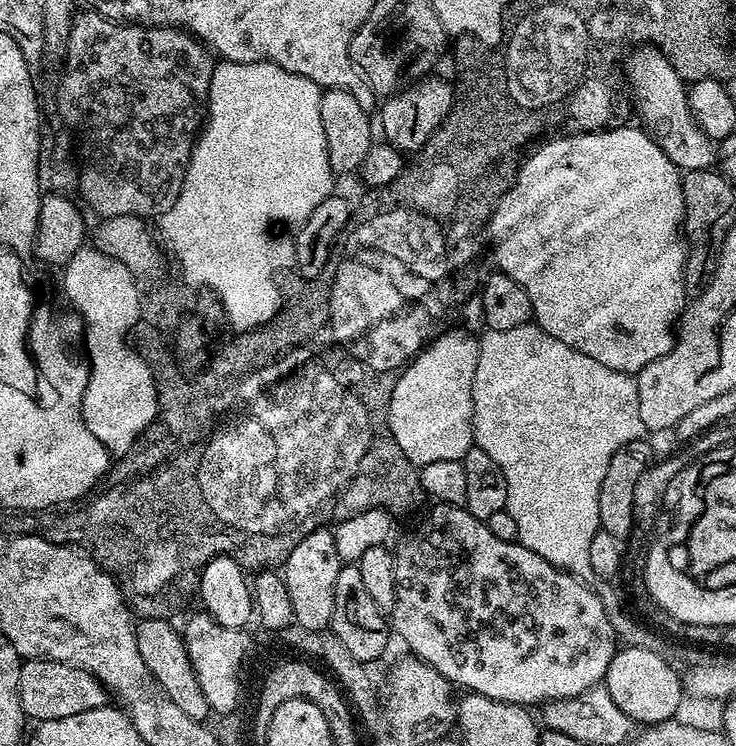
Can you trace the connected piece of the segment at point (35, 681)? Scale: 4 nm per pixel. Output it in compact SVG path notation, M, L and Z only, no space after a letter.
M30 660L21 663L22 710L32 722L70 718L70 714L82 714L87 708L102 708L109 703L110 696L103 684L92 677L85 668L75 668L60 660Z

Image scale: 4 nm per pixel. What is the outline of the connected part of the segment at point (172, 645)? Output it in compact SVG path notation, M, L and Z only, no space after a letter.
M141 619L136 624L136 641L138 654L142 654L142 662L146 662L160 691L168 695L170 702L174 702L174 706L178 706L182 714L190 714L190 718L201 722L207 721L210 709L206 702L206 694L202 694L202 686L198 686L198 678L192 669L192 663L184 645L184 637L178 628L168 620Z

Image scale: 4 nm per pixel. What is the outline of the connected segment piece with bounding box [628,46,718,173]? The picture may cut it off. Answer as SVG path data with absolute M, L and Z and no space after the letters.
M640 46L629 52L632 53L628 56L628 84L632 87L632 104L636 107L637 114L640 115L639 123L681 173L703 168L711 169L717 163L718 152L713 141L709 140L708 135L696 125L696 119L692 116L688 105L688 88L685 81L681 80L680 73L674 70L674 66L670 66L668 59L655 46Z

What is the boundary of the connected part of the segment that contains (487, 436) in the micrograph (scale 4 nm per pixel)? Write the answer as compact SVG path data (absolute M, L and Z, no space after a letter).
M535 322L514 326L514 330L485 331L478 341L480 348L472 392L472 439L475 447L486 450L486 454L490 454L494 462L498 462L506 478L506 511L518 526L518 542L534 550L538 558L546 558L546 562L550 562L555 568L577 576L586 585L595 585L598 577L594 574L594 566L590 566L590 542L594 540L594 534L601 531L598 518L598 494L602 486L602 478L606 478L606 466L610 466L610 458L614 458L618 449L641 439L646 432L642 414L638 414L636 377L626 372L610 370L610 366L602 366L602 362L594 362L594 358L574 350L574 346L566 346L566 342L558 342L554 334L546 334L546 330L542 330Z

